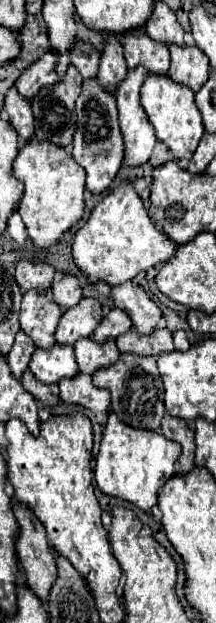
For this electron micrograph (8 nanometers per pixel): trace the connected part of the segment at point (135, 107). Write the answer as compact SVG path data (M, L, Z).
M135 67L127 71L127 77L119 83L117 89L117 109L119 123L125 139L125 159L123 165L135 167L149 161L155 147L155 131L149 125L149 117L141 111L141 83L145 79L145 67Z

